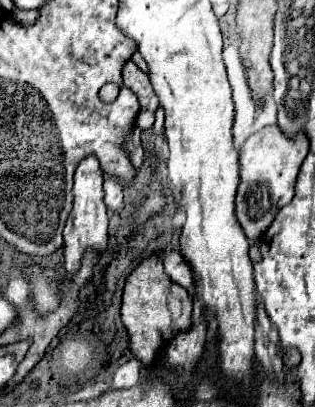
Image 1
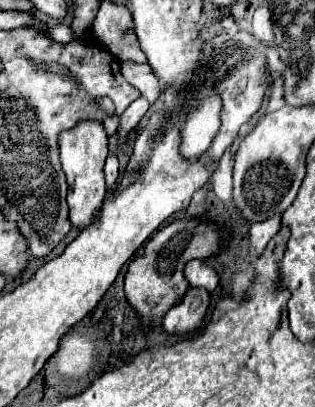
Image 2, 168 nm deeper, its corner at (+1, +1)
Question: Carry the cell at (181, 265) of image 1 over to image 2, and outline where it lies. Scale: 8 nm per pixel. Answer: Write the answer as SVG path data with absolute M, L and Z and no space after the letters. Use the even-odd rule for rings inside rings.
M191 260L185 266L185 278L193 288L205 288L209 292L213 292L219 284L219 274L209 268L203 260Z

